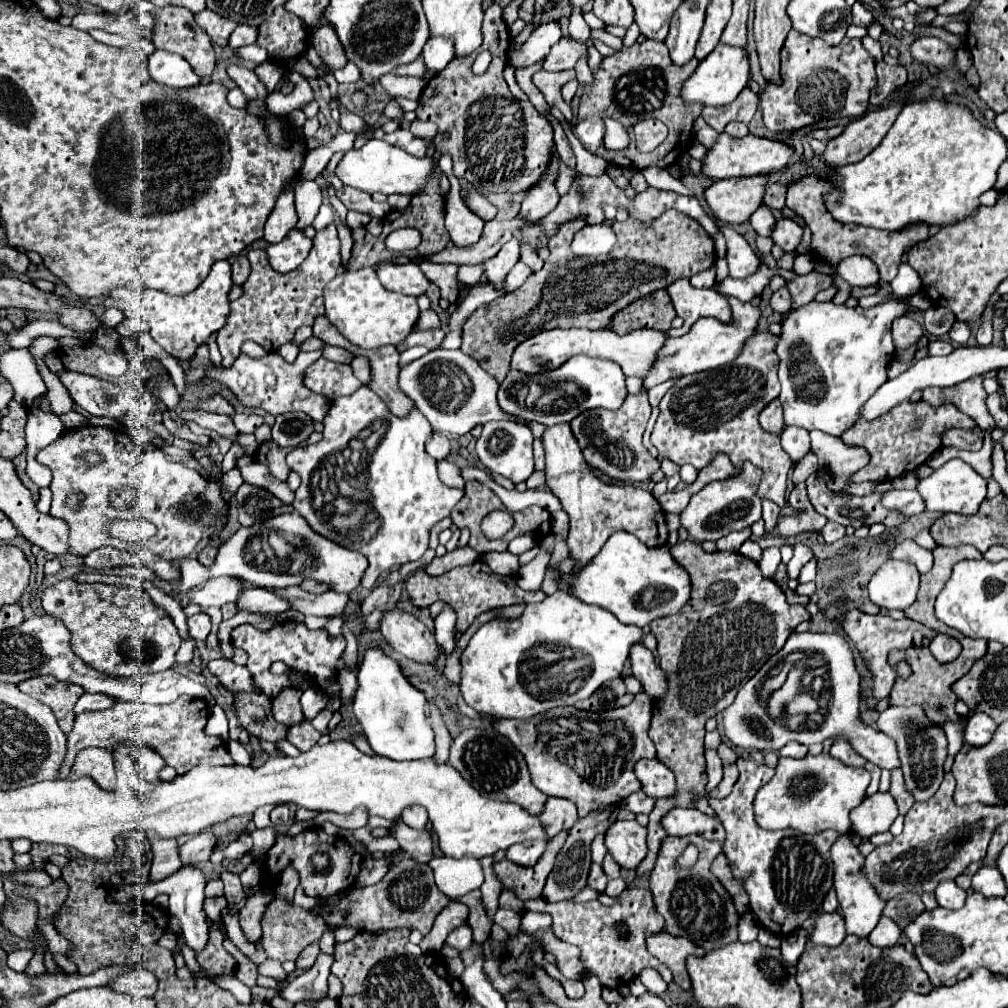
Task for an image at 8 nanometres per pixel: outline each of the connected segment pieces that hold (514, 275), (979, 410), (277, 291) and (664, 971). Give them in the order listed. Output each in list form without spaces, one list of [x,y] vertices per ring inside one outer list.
[[[517,262],[517,264],[509,270],[509,274],[507,274],[507,278],[505,278],[505,288],[503,288],[501,294],[515,292],[515,290],[525,282],[525,278],[527,278],[529,274],[531,274],[531,268],[525,266],[523,262]]]
[[[981,376],[969,378],[965,382],[949,386],[949,388],[923,390],[923,400],[929,402],[931,406],[939,406],[943,402],[953,402],[961,412],[971,416],[983,432],[987,432],[987,430],[993,432],[997,428],[997,424],[985,406],[985,398],[987,398],[987,392],[983,388]]]
[[[329,226],[317,232],[313,238],[311,254],[291,274],[275,272],[263,250],[249,250],[247,258],[251,262],[251,278],[243,284],[245,294],[231,304],[231,318],[227,326],[217,334],[223,368],[231,368],[231,364],[237,360],[241,354],[241,342],[255,340],[257,344],[263,344],[267,352],[277,352],[283,344],[293,342],[299,326],[313,326],[317,316],[325,316],[323,288],[331,278],[337,276],[341,268],[337,228]]]
[[[627,888],[613,906],[603,906],[601,902],[543,902],[543,910],[549,912],[555,920],[555,936],[563,942],[575,944],[581,948],[581,962],[587,972],[595,972],[603,986],[617,988],[631,982],[643,968],[651,966],[659,970],[665,982],[673,980],[671,970],[647,952],[647,936],[659,934],[665,926],[663,916],[653,906],[653,896],[647,888]]]

